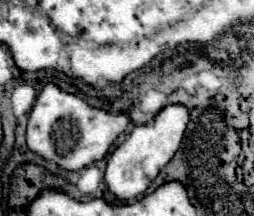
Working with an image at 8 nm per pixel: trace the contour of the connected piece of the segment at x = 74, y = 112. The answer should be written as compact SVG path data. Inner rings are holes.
M49 83L37 95L37 103L31 109L27 123L27 145L33 153L45 161L55 163L65 171L79 171L99 159L103 159L115 139L125 131L129 115L111 115L101 109L93 109L83 99L63 93L57 85Z

